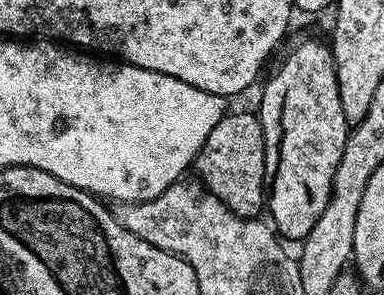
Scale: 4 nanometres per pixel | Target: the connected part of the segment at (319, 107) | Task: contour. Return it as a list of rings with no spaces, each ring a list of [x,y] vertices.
[[[301,40],[282,58],[281,65],[270,74],[261,92],[259,119],[265,135],[267,216],[269,212],[268,219],[272,227],[286,241],[300,242],[307,234],[311,234],[311,226],[319,222],[319,214],[327,210],[335,170],[339,170],[339,158],[343,158],[345,143],[351,131],[343,114],[343,102],[339,102],[339,82],[333,50],[326,41],[324,44],[321,40]]]

